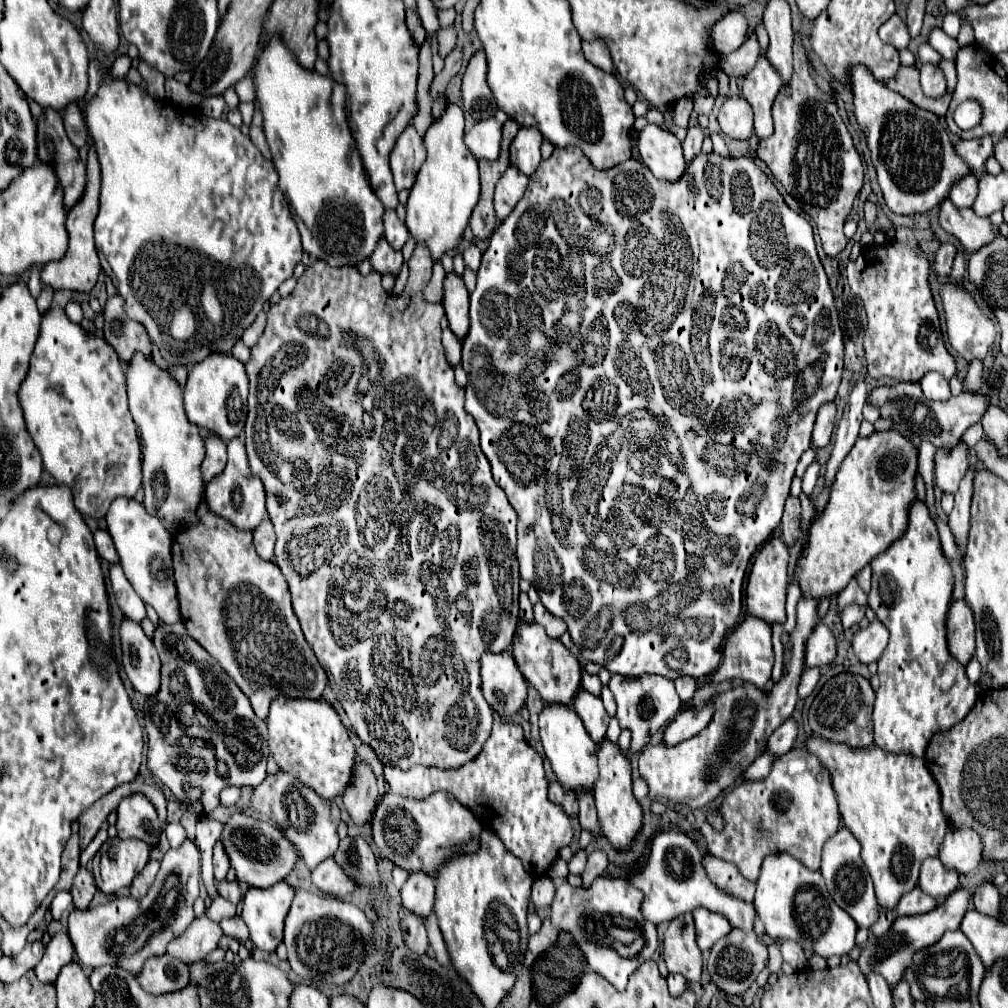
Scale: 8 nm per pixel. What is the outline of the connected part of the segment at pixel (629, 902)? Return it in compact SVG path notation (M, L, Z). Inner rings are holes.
M605 877L605 879L595 881L595 887L589 887L589 889L573 889L567 885L567 881L559 881L555 885L551 919L559 929L573 933L577 945L583 949L583 953L587 957L591 971L603 975L609 983L613 983L613 987L625 989L629 975L645 959L651 959L659 947L657 925L643 919L641 901L643 901L643 893L639 889L631 887L631 883L627 879ZM635 939L643 941L641 953L635 957L621 957L617 953L617 949L613 947L613 941L631 945L631 943L635 943Z

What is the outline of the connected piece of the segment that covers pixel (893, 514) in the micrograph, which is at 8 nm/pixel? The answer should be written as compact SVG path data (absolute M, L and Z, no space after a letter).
M875 431L869 437L857 439L855 447L847 453L843 459L835 483L831 487L831 499L821 515L815 517L809 529L807 547L801 553L793 579L799 583L801 591L809 597L823 599L837 595L851 577L857 575L875 555L885 551L893 541L897 541L903 535L903 529L907 527L907 515L911 503L917 499L915 495L915 475L917 475L917 463L919 453L911 439L903 437L899 431Z

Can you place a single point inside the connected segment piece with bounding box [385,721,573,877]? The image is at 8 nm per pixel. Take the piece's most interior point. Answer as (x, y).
(505, 787)

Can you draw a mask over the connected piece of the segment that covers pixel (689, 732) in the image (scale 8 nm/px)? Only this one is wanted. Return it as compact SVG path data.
M699 703L699 705L693 705L685 711L681 711L673 723L665 729L665 743L667 745L675 745L675 743L681 743L693 735L697 735L701 729L707 727L707 723L711 721L711 715L713 715L713 709L711 705L705 705L705 703Z

